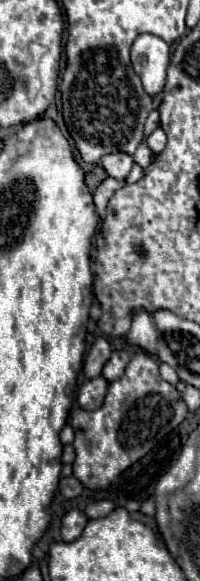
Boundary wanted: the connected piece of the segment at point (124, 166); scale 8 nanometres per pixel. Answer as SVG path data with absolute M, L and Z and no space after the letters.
M117 152L117 154L107 154L105 158L101 158L101 166L105 168L105 172L109 176L113 176L115 180L125 180L131 172L133 166L133 158L129 154Z

